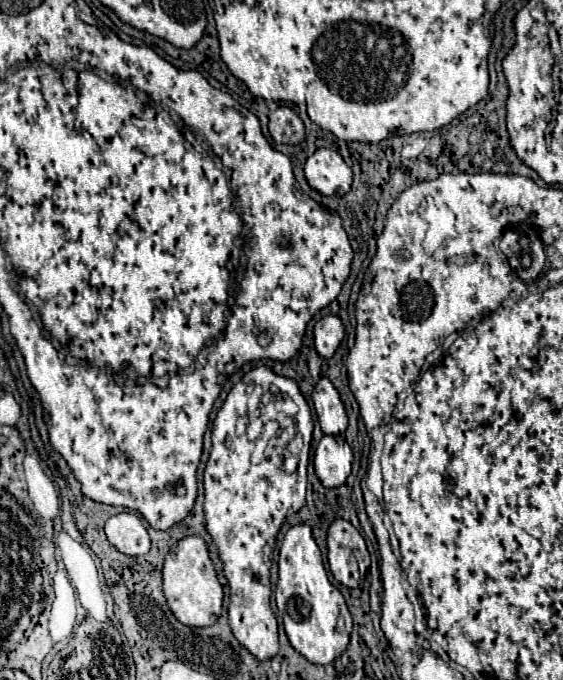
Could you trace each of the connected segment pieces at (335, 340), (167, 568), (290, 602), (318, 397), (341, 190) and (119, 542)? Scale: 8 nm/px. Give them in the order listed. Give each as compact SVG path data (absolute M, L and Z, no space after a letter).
M327 314L315 324L315 348L321 358L331 358L345 336L345 326L339 316Z
M185 536L171 546L163 564L163 594L171 612L187 626L211 626L217 622L223 604L223 586L211 562L209 548L201 536Z
M305 522L291 526L283 538L279 550L279 582L275 598L291 646L309 662L329 664L345 652L353 626L351 614L345 606L343 594L331 586L323 568L321 550L313 538L313 530Z
M321 378L313 390L313 404L321 430L331 436L343 436L347 428L347 414L337 388L329 378Z
M319 148L305 162L305 178L323 196L345 196L351 188L351 168L335 150Z
M123 512L117 516L111 516L105 522L105 534L109 542L123 554L129 556L141 556L149 552L149 534L135 514Z

